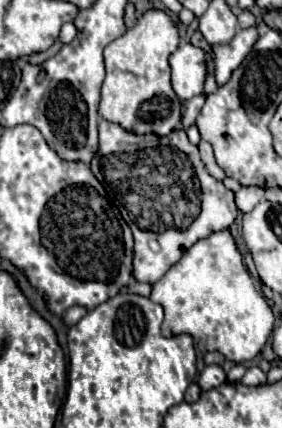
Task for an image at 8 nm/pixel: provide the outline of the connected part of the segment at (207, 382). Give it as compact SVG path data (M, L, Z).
M206 366L202 370L202 374L198 376L198 386L206 392L206 390L212 390L212 388L218 388L220 384L226 382L226 374L220 366Z

